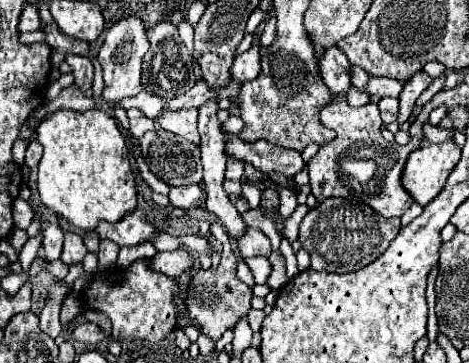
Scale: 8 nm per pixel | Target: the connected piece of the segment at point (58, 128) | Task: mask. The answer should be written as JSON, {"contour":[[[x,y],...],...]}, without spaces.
{"contour":[[[97,108],[87,112],[57,110],[37,126],[35,140],[43,146],[43,158],[39,162],[39,178],[37,178],[41,202],[53,212],[61,214],[65,220],[69,220],[77,230],[93,230],[97,228],[99,220],[117,222],[127,212],[135,210],[137,190],[129,162],[129,146],[115,118],[111,118],[107,112],[99,112]]]}

